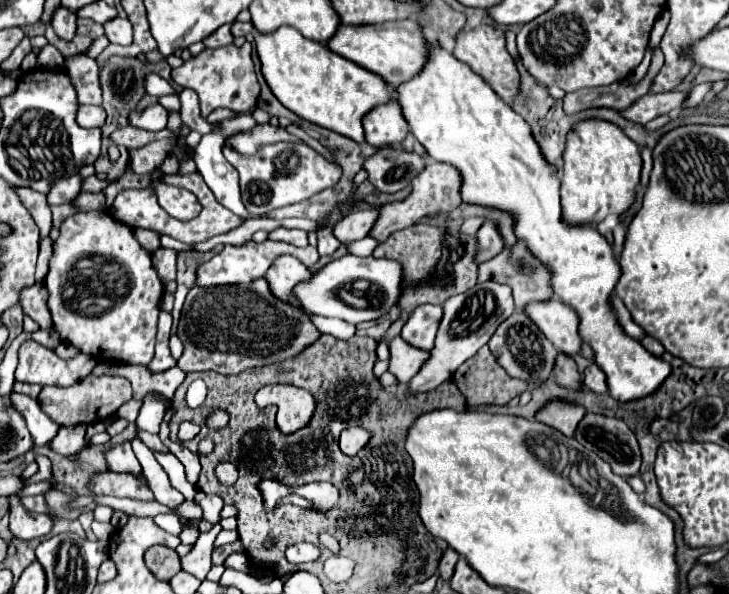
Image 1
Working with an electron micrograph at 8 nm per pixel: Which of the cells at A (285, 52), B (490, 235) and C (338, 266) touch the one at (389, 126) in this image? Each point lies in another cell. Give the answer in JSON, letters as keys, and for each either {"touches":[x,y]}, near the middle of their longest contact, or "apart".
{"A":{"touches":[367,114]},"B":"apart","C":"apart"}

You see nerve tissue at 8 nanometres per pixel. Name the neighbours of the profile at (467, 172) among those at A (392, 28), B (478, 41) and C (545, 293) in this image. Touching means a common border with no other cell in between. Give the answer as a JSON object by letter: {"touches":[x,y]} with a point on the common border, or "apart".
{"A":{"touches":[419,71]},"B":{"touches":[482,79]},"C":{"touches":[539,262]}}

